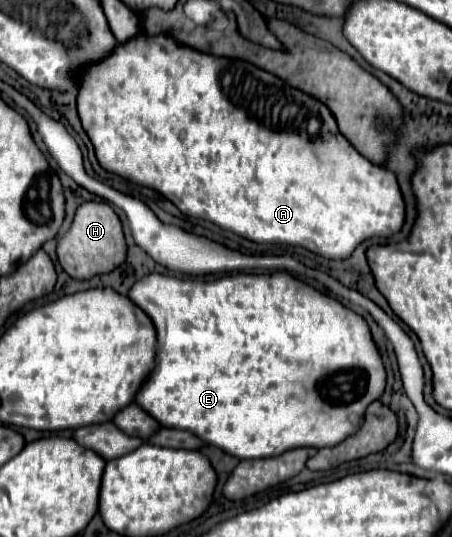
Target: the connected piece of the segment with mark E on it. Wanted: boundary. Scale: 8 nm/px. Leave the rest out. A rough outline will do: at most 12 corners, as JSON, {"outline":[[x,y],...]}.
{"outline":[[285,271],[149,273],[135,403],[239,459],[333,447],[385,389]]}

